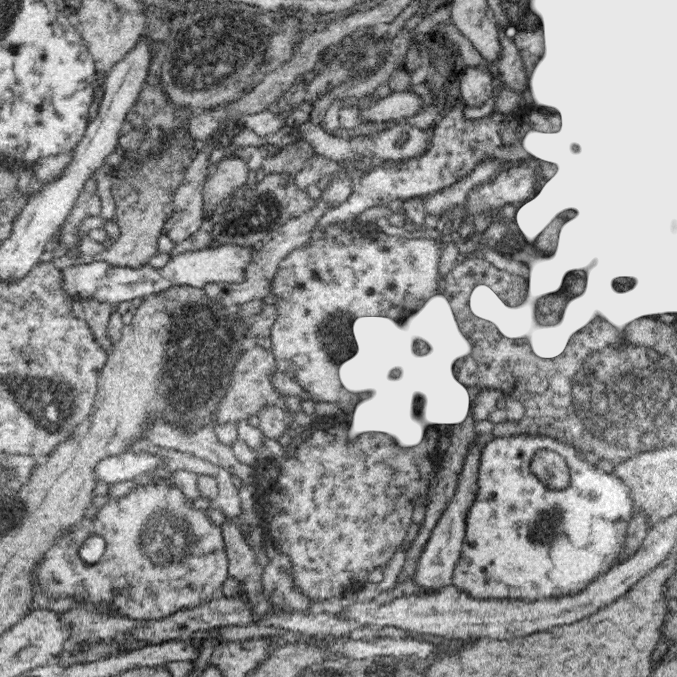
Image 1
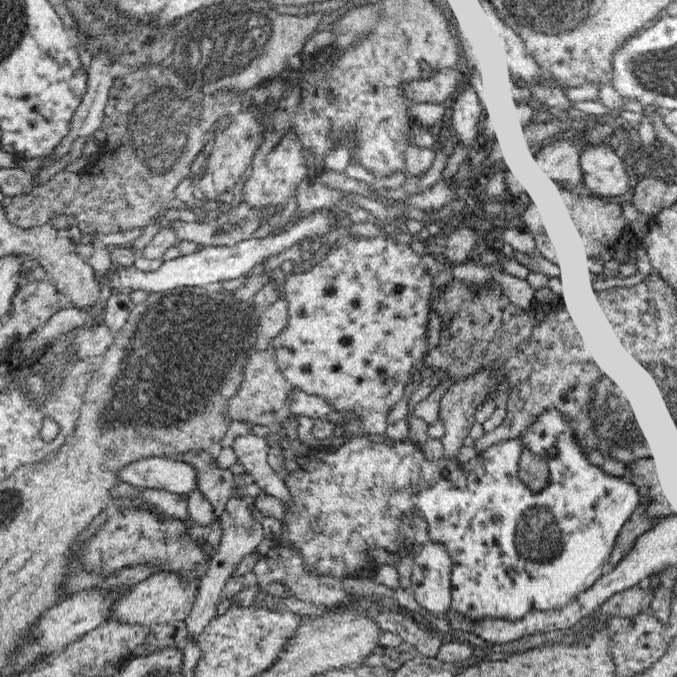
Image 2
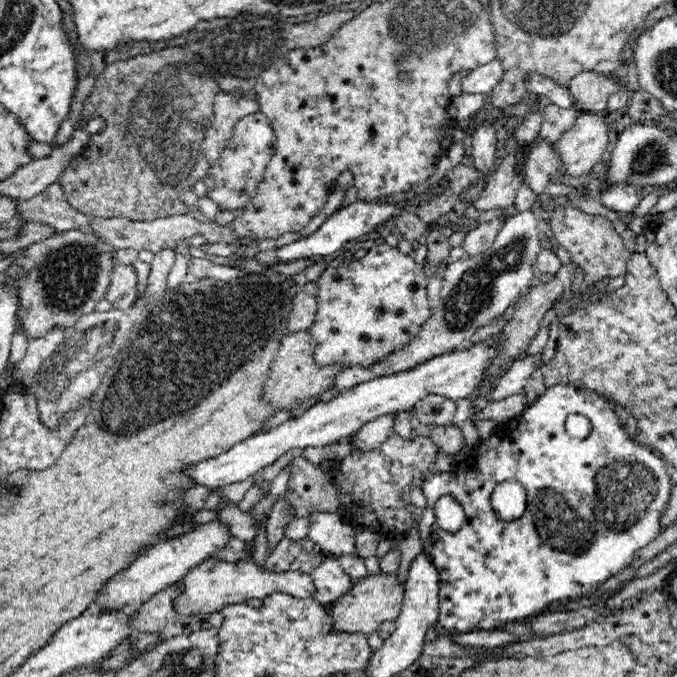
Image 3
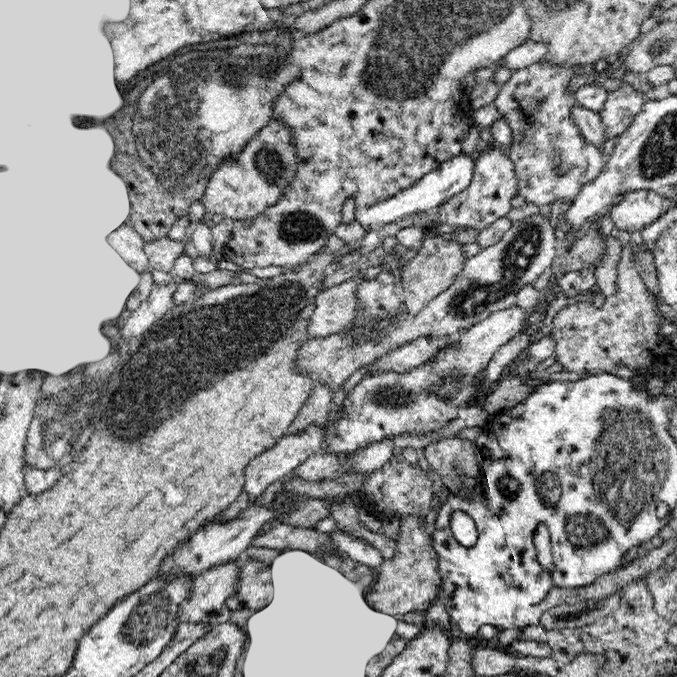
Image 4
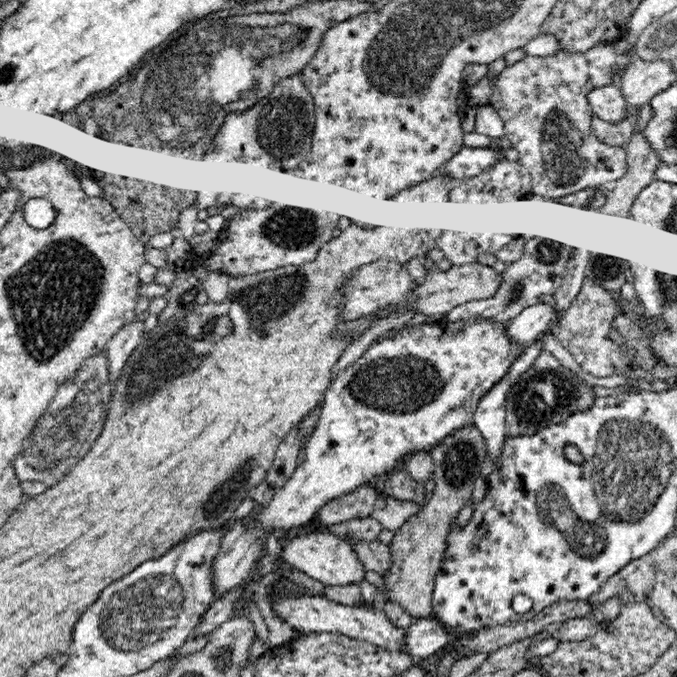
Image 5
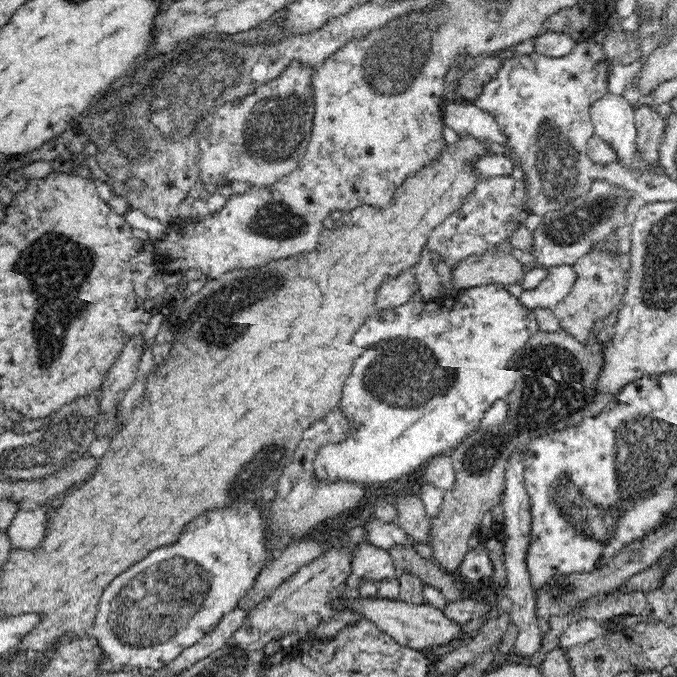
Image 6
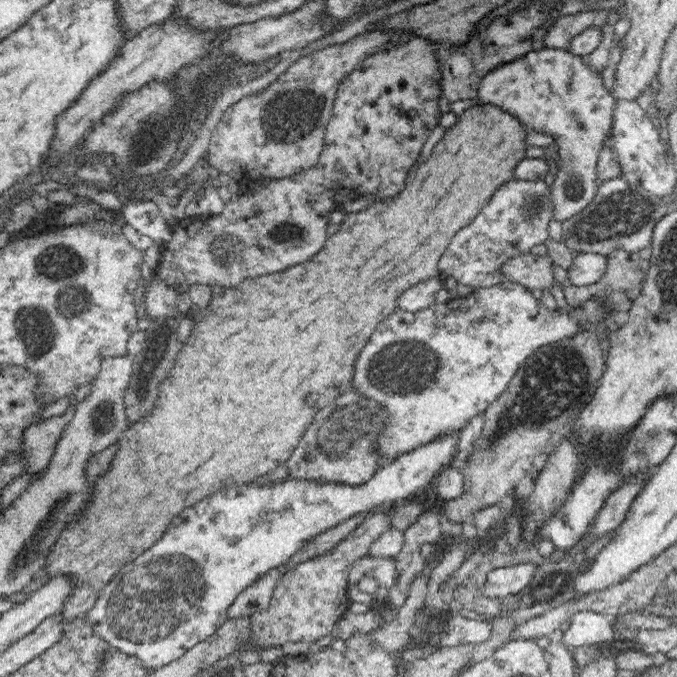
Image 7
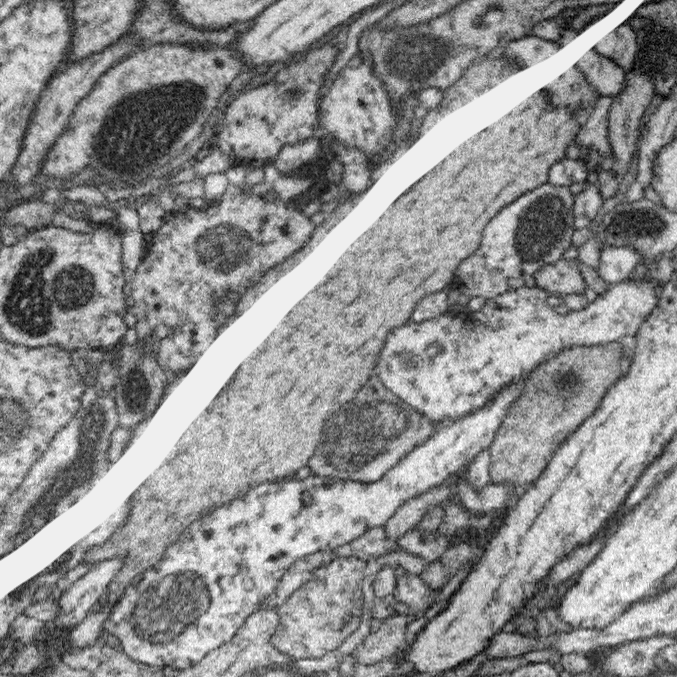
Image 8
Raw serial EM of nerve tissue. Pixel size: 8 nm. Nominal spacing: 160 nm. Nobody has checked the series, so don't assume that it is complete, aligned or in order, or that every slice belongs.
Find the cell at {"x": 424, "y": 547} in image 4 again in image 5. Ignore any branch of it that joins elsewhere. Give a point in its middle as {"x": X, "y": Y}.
{"x": 418, "y": 551}

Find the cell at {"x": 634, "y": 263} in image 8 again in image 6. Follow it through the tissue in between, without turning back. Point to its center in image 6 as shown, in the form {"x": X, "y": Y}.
{"x": 561, "y": 278}

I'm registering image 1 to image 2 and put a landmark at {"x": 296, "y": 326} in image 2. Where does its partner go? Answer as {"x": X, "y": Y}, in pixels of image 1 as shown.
{"x": 310, "y": 319}

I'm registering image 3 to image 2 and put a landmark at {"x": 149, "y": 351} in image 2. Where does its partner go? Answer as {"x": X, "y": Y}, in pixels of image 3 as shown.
{"x": 164, "y": 346}

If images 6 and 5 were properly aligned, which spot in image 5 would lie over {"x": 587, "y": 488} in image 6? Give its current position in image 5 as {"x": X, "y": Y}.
{"x": 576, "y": 494}

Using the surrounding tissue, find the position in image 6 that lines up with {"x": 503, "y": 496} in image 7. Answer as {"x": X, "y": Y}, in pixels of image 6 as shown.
{"x": 512, "y": 499}

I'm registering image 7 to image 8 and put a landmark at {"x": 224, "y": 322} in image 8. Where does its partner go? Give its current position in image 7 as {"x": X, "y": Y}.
{"x": 234, "y": 333}

